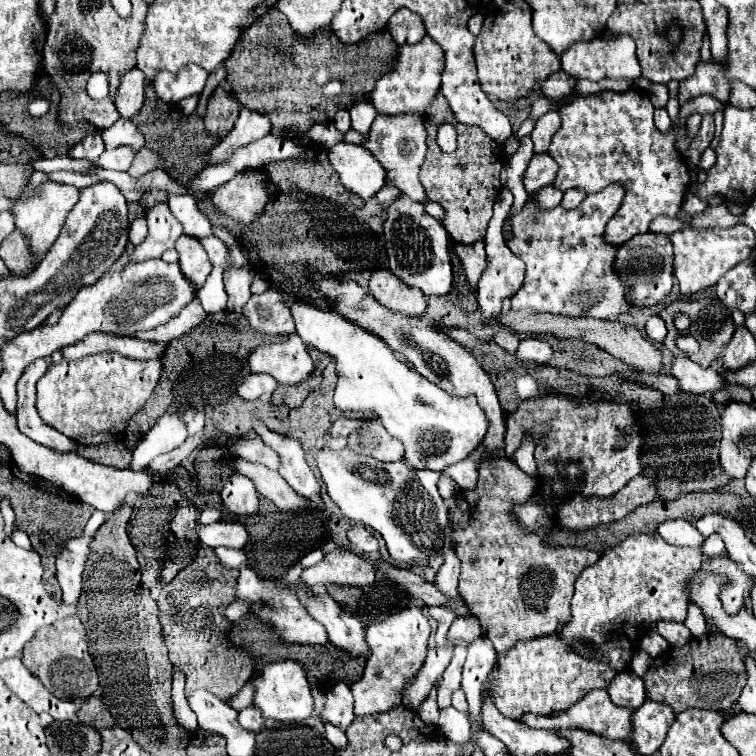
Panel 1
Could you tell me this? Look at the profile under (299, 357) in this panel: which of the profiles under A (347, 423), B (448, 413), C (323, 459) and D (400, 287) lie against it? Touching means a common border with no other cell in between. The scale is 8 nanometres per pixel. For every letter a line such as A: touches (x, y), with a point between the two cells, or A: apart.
A: apart
B: touches (302, 339)
C: apart
D: apart

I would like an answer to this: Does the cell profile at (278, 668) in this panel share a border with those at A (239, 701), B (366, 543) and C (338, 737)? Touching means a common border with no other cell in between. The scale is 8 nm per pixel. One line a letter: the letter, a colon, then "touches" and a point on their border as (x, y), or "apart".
A: touches (253, 693)
B: apart
C: apart

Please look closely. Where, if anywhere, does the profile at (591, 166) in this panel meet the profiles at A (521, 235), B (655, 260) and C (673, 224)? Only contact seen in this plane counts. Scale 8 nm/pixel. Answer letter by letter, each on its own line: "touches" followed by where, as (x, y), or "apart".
A: touches (616, 212)
B: touches (633, 236)
C: touches (658, 216)

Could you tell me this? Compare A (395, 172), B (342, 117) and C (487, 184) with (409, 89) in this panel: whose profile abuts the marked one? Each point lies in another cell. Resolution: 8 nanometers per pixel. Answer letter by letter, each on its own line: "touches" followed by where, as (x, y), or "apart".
A: touches (400, 112)
B: apart
C: touches (430, 103)

